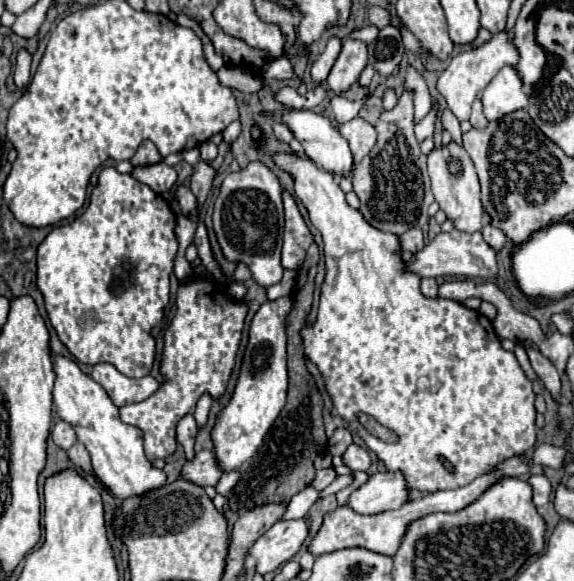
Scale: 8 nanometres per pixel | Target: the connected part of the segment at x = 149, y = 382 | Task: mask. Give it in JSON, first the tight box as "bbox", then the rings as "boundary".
{"bbox":[92,363,160,407],"boundary":[[[110,363],[94,365],[92,367],[92,379],[106,389],[108,397],[112,399],[112,403],[116,407],[144,401],[152,393],[156,393],[158,387],[160,387],[160,383],[154,377],[150,377],[150,375],[148,377],[140,377],[140,379],[132,379],[132,377],[122,375]]]}

